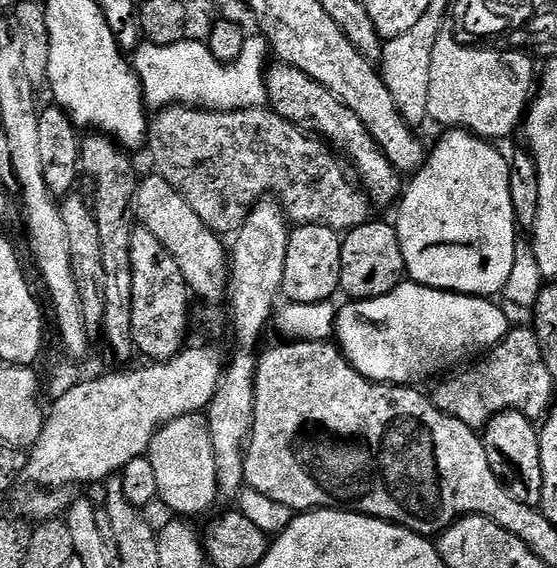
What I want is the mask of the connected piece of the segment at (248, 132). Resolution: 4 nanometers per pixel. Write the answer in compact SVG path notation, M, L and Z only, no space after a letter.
M165 107L151 118L146 149L152 152L155 172L168 180L194 207L198 219L218 235L235 234L256 203L269 195L282 206L289 222L296 225L325 225L347 231L370 219L368 195L354 180L345 158L327 141L290 124L268 107L234 111Z

